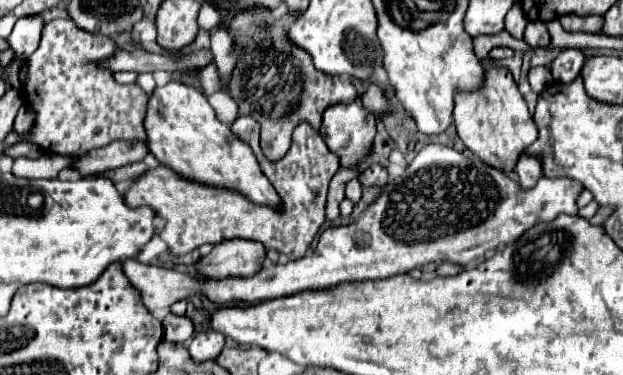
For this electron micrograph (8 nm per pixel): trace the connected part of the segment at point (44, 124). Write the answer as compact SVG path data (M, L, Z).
M52 19L44 25L38 49L26 59L25 93L36 113L34 129L24 137L46 153L78 157L112 141L146 141L142 119L148 95L138 85L118 85L114 73L102 65L120 51L110 37L90 35L70 19Z

